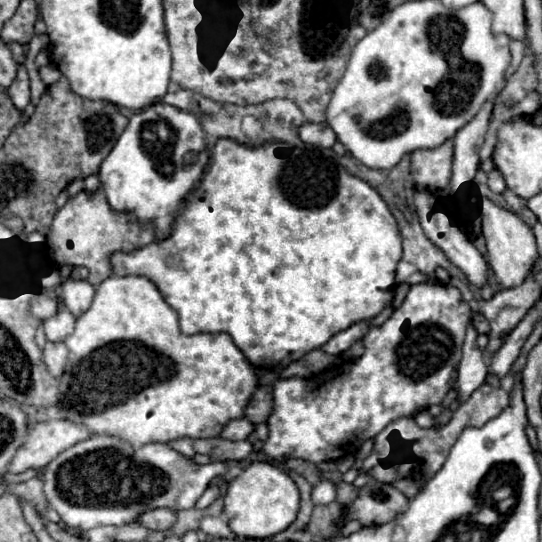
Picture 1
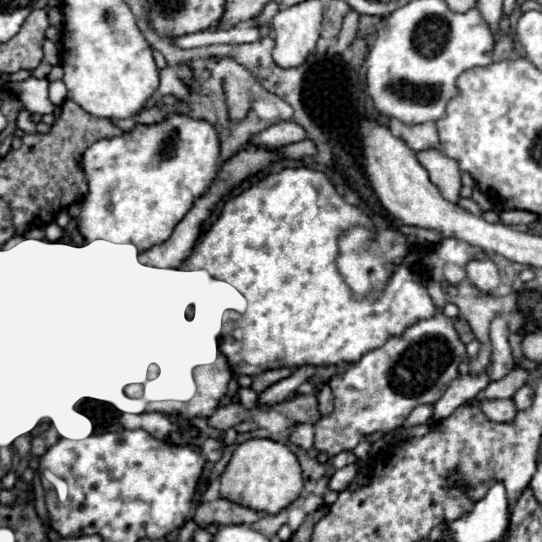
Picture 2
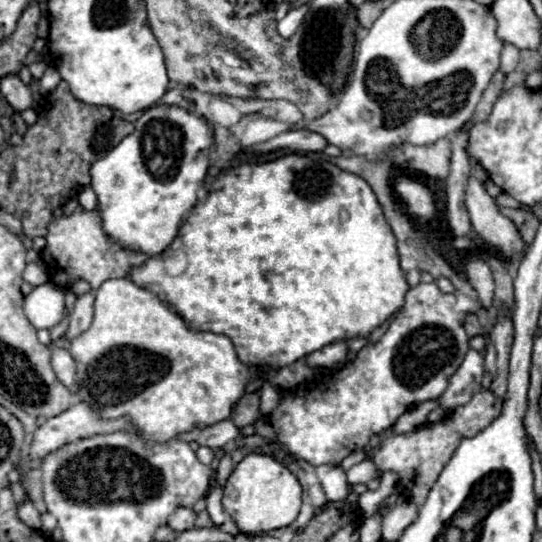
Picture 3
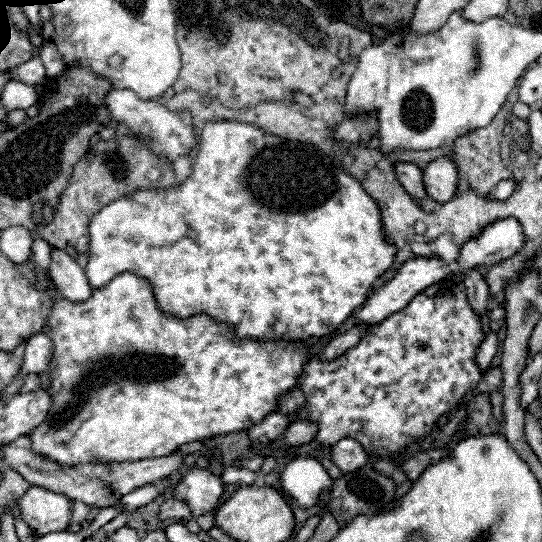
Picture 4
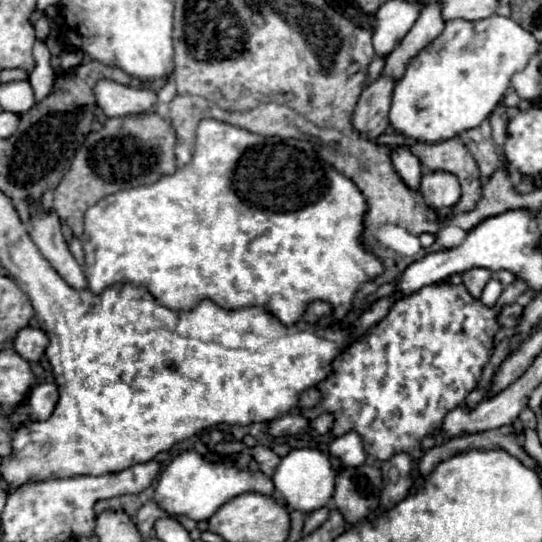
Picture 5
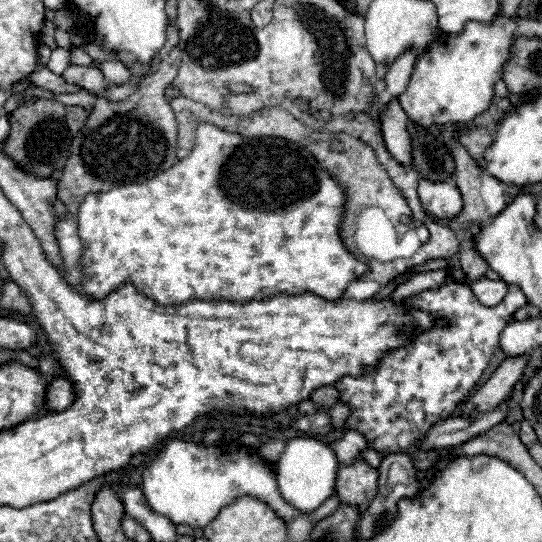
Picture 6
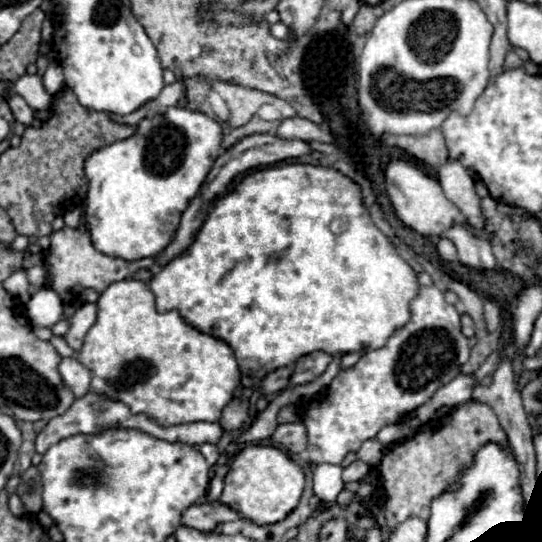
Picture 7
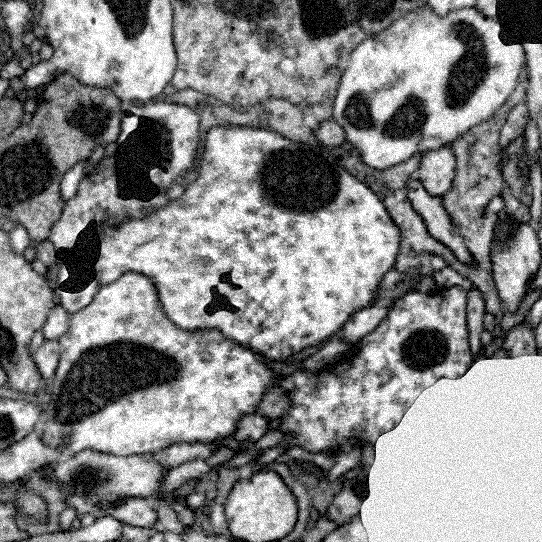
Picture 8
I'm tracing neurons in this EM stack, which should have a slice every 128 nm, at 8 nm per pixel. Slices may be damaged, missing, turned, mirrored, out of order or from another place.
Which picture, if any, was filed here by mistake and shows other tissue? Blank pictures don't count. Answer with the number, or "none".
none

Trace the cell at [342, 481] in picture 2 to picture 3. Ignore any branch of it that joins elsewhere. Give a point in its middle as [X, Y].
[363, 473]

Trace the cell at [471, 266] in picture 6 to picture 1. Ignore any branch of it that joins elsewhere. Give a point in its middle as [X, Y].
[471, 375]

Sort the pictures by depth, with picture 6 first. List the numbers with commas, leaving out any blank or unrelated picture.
6, 5, 4, 8, 1, 3, 7, 2

